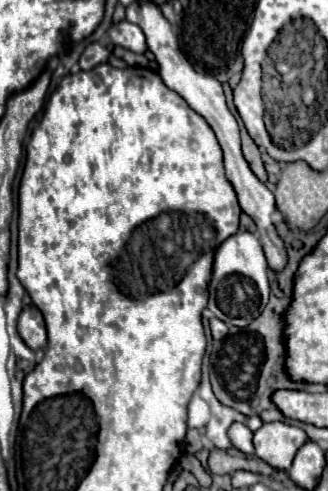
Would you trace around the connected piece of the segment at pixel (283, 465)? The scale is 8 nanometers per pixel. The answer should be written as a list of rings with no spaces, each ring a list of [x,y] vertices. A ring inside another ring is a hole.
[[[264,423],[254,433],[256,455],[266,461],[270,467],[288,471],[296,451],[308,441],[306,433],[300,427],[286,423]]]

